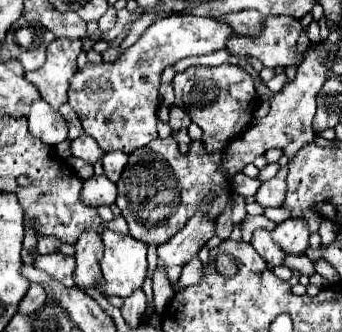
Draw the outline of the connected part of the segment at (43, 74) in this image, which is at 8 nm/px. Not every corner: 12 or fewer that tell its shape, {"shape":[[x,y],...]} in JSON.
{"shape":[[55,39],[47,61],[25,73],[53,109],[67,101],[79,39]]}

